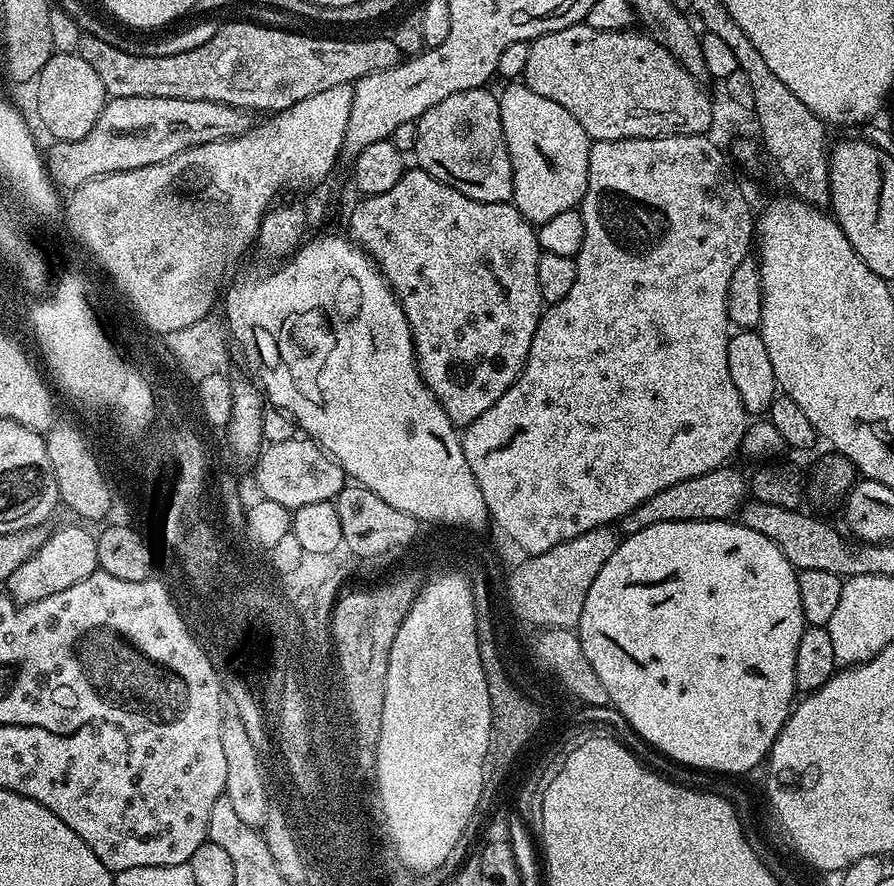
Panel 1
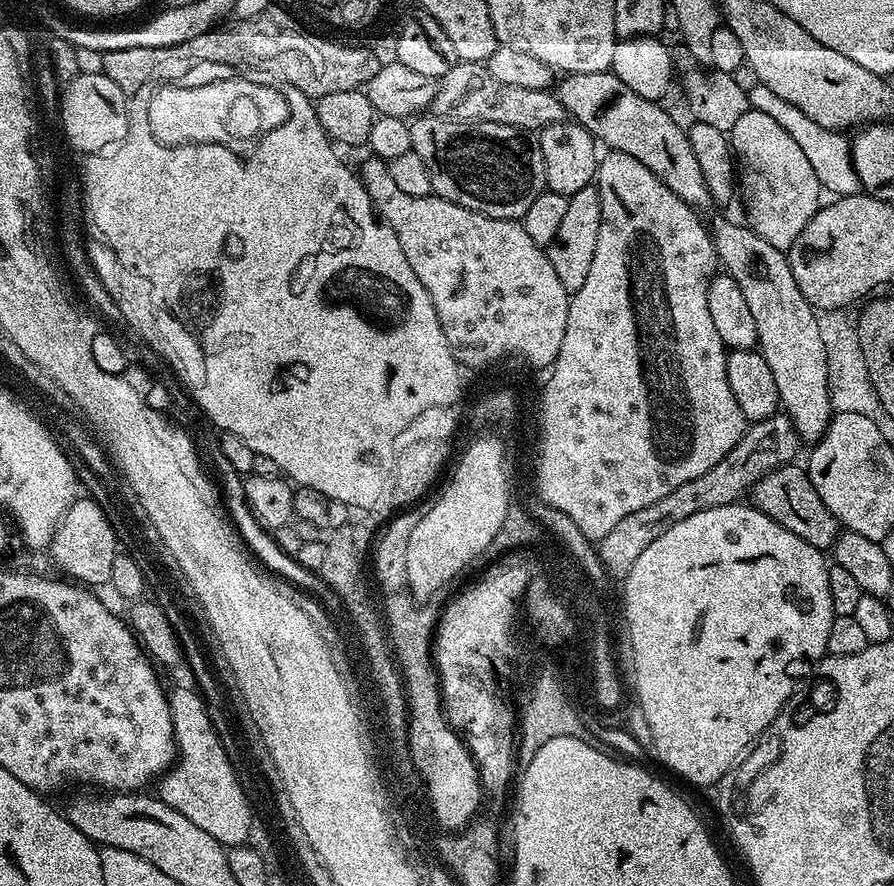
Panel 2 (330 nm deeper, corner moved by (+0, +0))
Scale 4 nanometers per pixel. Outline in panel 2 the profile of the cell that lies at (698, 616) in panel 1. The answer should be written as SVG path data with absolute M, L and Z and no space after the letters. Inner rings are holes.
M737 502L727 504L726 506L718 506L714 510L702 510L702 514L690 514L690 518L682 518L682 522L678 522L678 526L670 526L670 530L666 530L664 540L654 540L652 548L648 548L648 552L644 552L644 556L638 556L636 568L632 568L632 580L628 580L628 624L632 624L632 653L629 658L632 660L634 670L630 675L632 688L636 691L634 696L635 703L640 704L642 711L646 714L646 719L650 724L650 731L653 734L654 756L657 756L666 767L672 772L677 772L684 780L689 780L692 784L712 784L719 785L721 778L727 772L732 771L737 767L738 761L763 737L767 732L768 727L774 722L774 718L784 708L784 703L792 697L794 691L794 683L788 677L788 671L791 670L792 664L796 664L799 660L809 660L815 662L828 651L828 642L830 640L830 626L832 625L832 603L830 602L830 578L828 570L830 567L829 561L824 561L825 553L819 548L810 546L810 542L806 542L802 538L798 538L798 534L790 534L790 530L786 530L786 526L778 526L778 522L774 522L774 518L770 518L766 514L762 514L762 510L752 507L748 502Z

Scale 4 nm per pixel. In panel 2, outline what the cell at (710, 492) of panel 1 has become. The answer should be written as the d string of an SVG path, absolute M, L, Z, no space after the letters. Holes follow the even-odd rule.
M795 463L785 464L762 477L752 488L750 503L752 507L762 510L762 514L774 518L778 526L786 526L790 534L798 534L798 538L810 542L810 546L821 550L831 549L842 526L836 521L834 514L826 510L826 502L818 498L818 490L814 490L807 471L803 467L796 467Z

